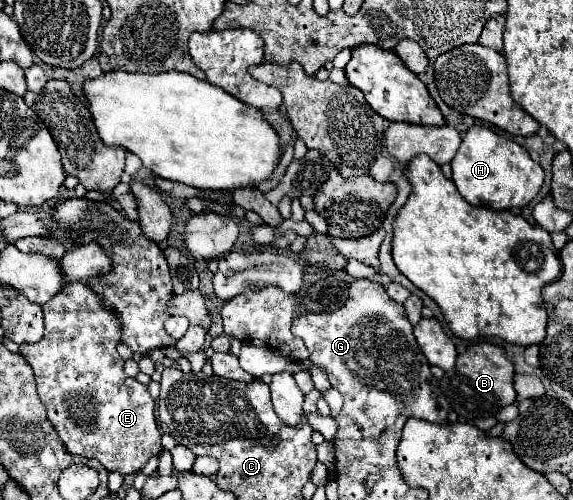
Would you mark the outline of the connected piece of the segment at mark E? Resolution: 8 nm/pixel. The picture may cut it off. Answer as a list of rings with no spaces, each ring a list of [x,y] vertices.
[[[67,283],[67,285],[59,291],[59,295],[55,295],[51,301],[47,301],[47,305],[43,305],[43,315],[45,315],[45,337],[43,337],[43,341],[33,343],[33,345],[21,345],[21,353],[23,353],[23,357],[27,359],[27,363],[33,367],[39,397],[41,397],[41,401],[45,403],[49,421],[51,421],[51,425],[55,427],[55,431],[59,433],[59,437],[61,437],[65,449],[67,449],[69,453],[73,453],[73,455],[95,457],[95,459],[99,459],[101,465],[103,465],[105,469],[109,469],[109,471],[119,471],[119,473],[123,473],[123,475],[139,471],[141,467],[145,466],[149,459],[160,454],[161,450],[163,451],[161,444],[162,433],[159,431],[157,423],[155,423],[155,415],[153,415],[153,411],[155,411],[155,401],[153,401],[153,397],[149,395],[147,387],[141,385],[137,379],[127,377],[125,371],[123,371],[123,363],[125,363],[125,361],[123,361],[121,355],[117,353],[117,345],[121,343],[121,323],[119,323],[119,315],[115,315],[115,311],[109,311],[109,309],[103,305],[103,299],[101,299],[91,287],[87,287],[87,285],[83,285],[83,283]]]

